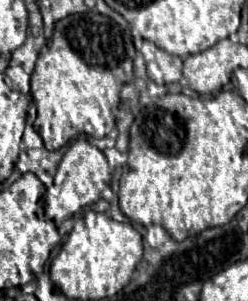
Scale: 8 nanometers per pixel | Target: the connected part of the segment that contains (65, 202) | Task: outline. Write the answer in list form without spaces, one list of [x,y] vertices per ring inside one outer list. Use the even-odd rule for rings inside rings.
[[[80,139],[68,147],[53,178],[53,184],[46,187],[47,191],[44,193],[44,203],[46,203],[44,211],[48,218],[56,225],[60,225],[62,221],[72,217],[86,205],[96,203],[100,199],[102,189],[110,183],[110,167],[104,153],[98,147]]]

